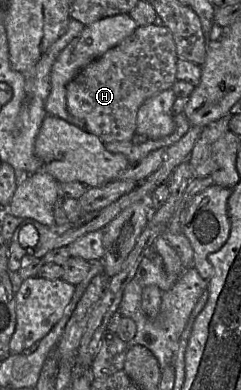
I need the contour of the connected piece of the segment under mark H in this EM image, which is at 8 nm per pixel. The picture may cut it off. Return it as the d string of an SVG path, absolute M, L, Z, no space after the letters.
M150 24L145 26L138 26L138 28L128 37L126 37L123 41L121 41L115 47L106 51L102 56L95 59L87 66L85 66L76 77L69 82L66 88L66 103L68 112L75 118L81 120L84 123L84 129L88 132L96 135L100 138L104 143L109 142L125 142L131 141L133 136L136 134L136 121L137 121L137 113L141 105L150 97L153 97L165 90L169 90L173 87L175 82L177 81L176 72L177 72L177 52L176 45L173 40L172 34L168 28L165 26L157 26L156 24Z

